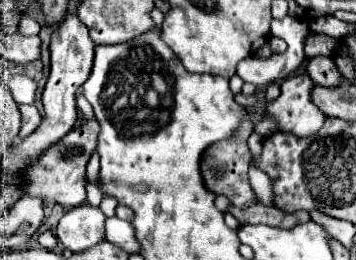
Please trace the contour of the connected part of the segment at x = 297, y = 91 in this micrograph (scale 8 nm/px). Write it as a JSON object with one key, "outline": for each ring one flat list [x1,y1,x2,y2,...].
{"outline":[[305,72,289,76,281,82,281,94,277,100,267,102,267,118,275,118,279,130,291,132,295,136,315,134,323,122,325,114,311,102,311,78]]}

